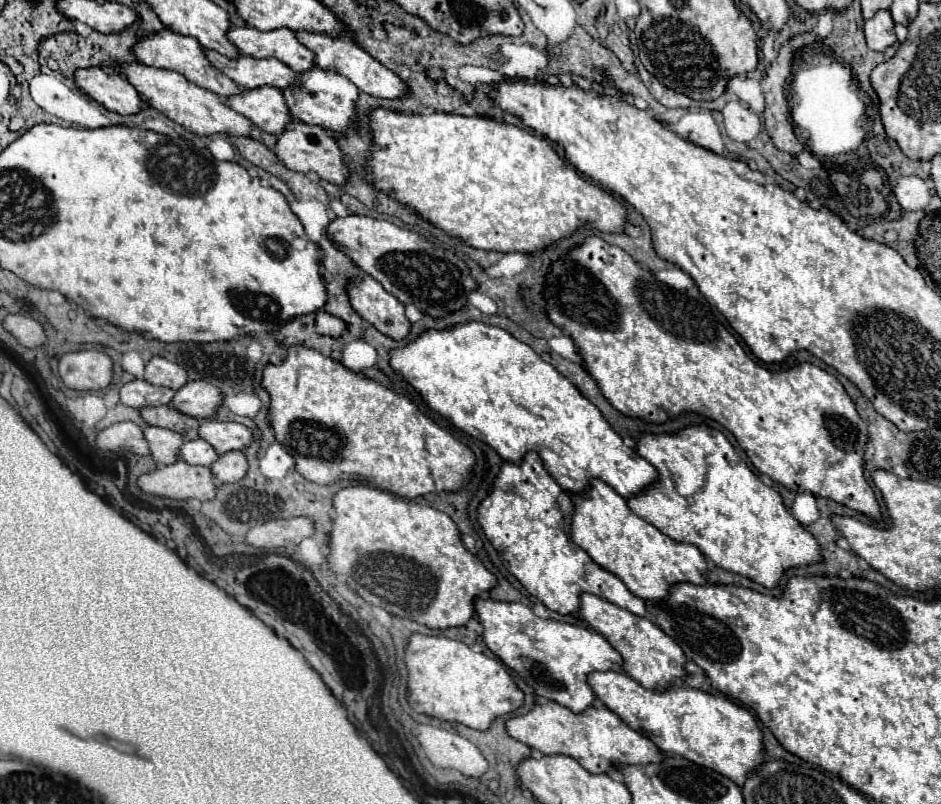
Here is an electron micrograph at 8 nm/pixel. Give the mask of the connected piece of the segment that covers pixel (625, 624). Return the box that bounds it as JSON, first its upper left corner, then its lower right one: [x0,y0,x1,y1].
[580,593,686,689]

